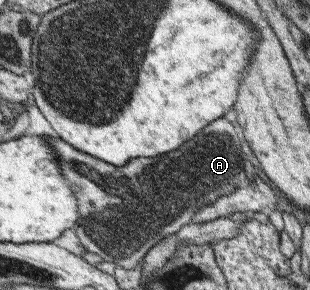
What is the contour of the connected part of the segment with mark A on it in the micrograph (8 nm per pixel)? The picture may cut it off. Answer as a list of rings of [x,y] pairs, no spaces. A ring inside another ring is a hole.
[[[212,121],[206,125],[202,132],[193,138],[184,141],[180,149],[174,149],[170,153],[158,155],[158,157],[139,157],[128,160],[128,165],[120,168],[120,177],[112,177],[110,164],[106,167],[104,160],[100,161],[82,150],[68,145],[62,138],[47,137],[60,155],[60,165],[64,169],[64,177],[68,178],[68,171],[86,171],[84,177],[68,178],[75,197],[79,201],[80,225],[75,229],[80,246],[85,251],[97,254],[102,261],[114,262],[124,269],[141,268],[144,256],[153,245],[159,244],[164,237],[170,237],[180,231],[184,225],[191,225],[196,212],[204,204],[212,204],[212,201],[220,199],[224,194],[232,193],[245,183],[253,180],[257,172],[252,170],[248,161],[256,161],[252,147],[242,135],[243,130],[238,125],[232,125],[232,121]]]

